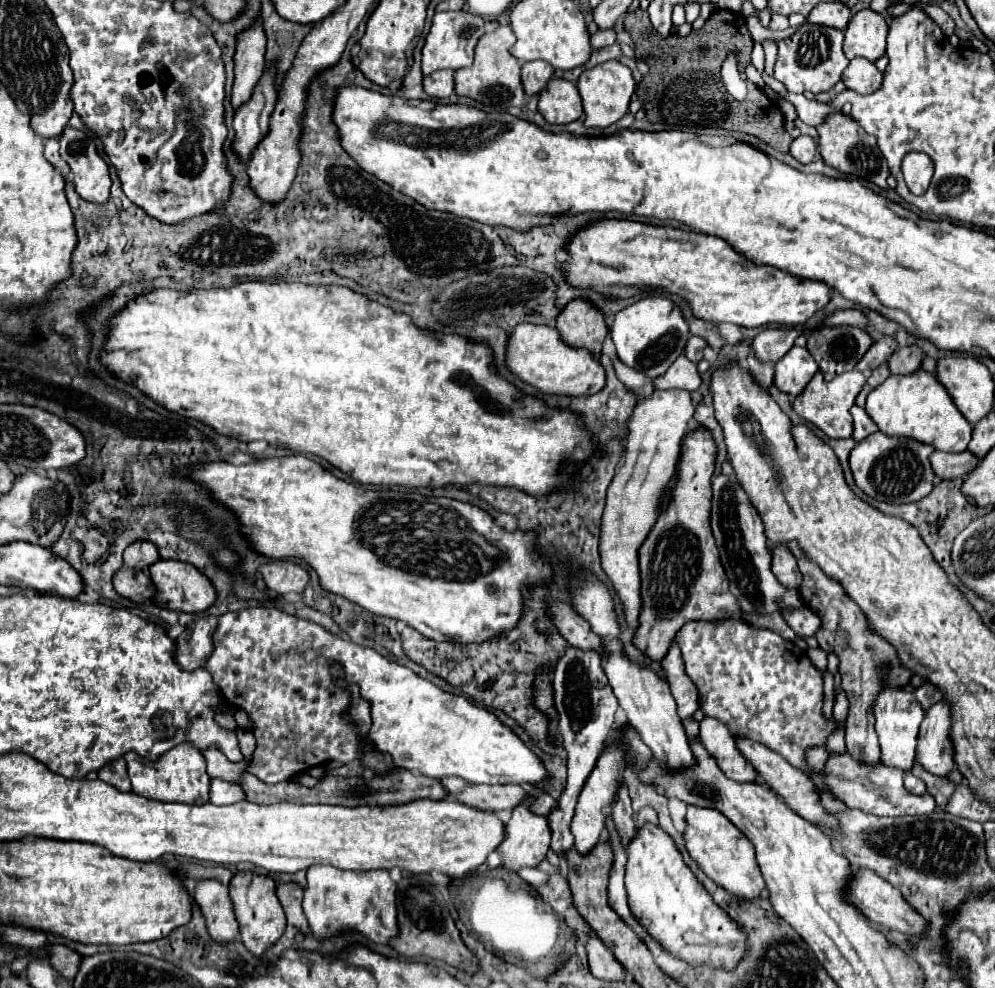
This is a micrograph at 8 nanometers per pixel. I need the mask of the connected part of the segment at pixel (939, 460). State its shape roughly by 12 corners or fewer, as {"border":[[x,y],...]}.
{"border":[[935,451],[933,471],[939,479],[963,477],[979,463],[969,451]]}

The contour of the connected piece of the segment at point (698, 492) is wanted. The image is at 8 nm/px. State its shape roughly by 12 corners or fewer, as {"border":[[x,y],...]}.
{"border":[[681,441],[639,549],[633,643],[661,661],[689,621],[739,615],[709,515],[717,445]]}

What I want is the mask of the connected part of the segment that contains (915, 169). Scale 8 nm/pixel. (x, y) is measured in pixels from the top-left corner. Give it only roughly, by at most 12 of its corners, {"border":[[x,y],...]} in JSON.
{"border":[[907,153],[901,163],[911,193],[927,191],[933,161],[925,153]]}

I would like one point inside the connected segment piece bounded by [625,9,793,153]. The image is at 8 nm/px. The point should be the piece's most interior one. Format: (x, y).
(683, 89)

